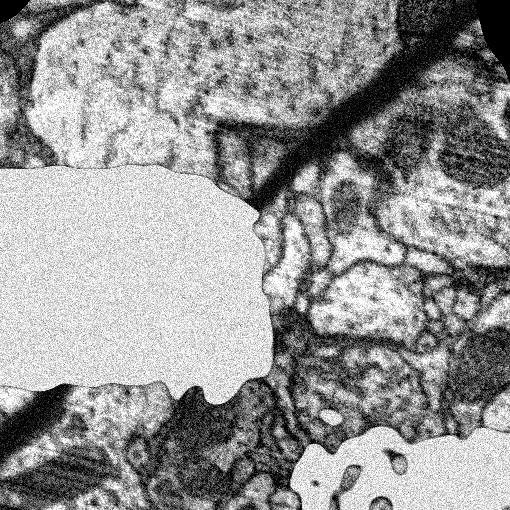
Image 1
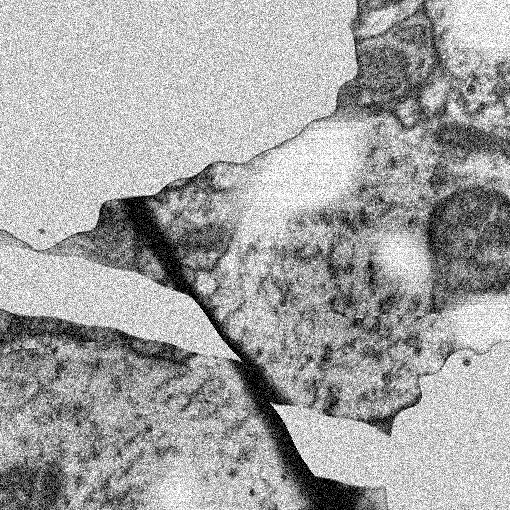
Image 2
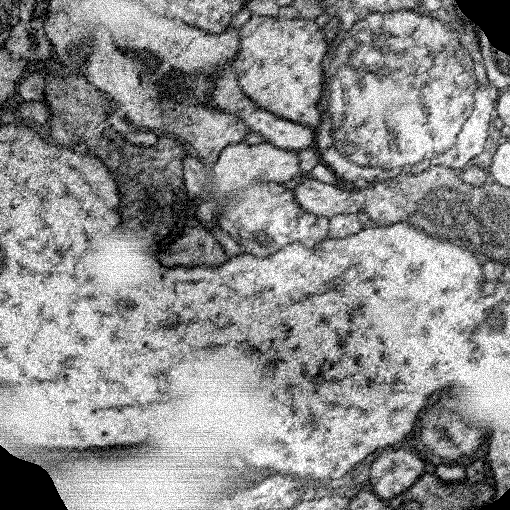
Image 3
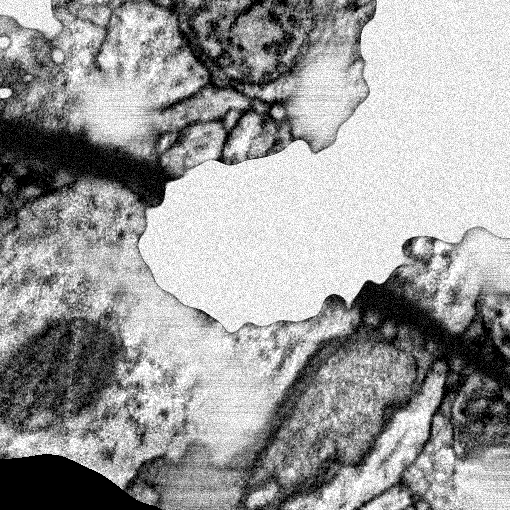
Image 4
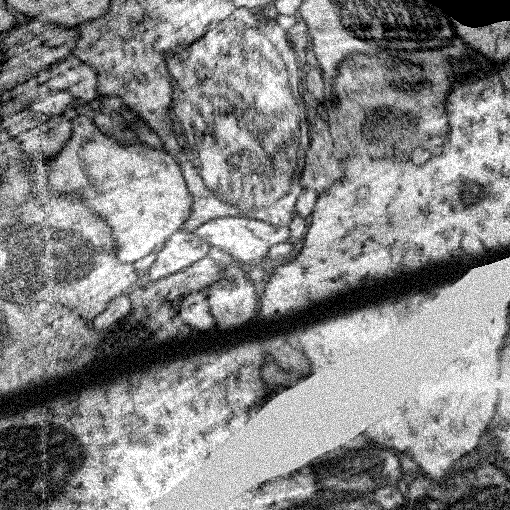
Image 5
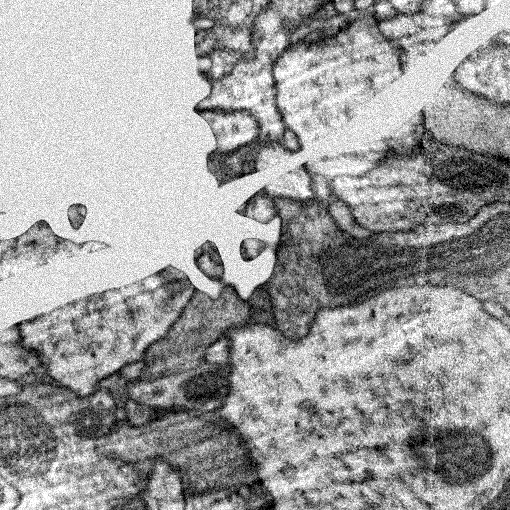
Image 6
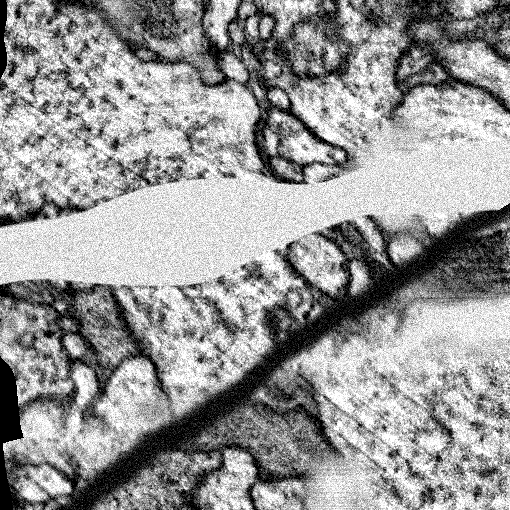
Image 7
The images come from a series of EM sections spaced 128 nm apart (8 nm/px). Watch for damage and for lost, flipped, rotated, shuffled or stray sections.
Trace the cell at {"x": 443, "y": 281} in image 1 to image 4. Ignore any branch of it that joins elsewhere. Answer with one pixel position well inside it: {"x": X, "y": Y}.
{"x": 99, "y": 16}

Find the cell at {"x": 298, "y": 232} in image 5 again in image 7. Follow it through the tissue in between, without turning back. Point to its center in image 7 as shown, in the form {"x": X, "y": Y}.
{"x": 276, "y": 97}

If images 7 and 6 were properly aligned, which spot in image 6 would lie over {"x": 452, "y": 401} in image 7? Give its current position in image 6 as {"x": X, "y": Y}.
{"x": 383, "y": 414}

